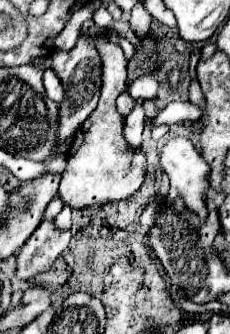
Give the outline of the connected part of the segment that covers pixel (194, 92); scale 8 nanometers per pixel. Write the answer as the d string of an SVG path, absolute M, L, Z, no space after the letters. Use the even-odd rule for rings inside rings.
M193 78L193 80L191 80L191 86L189 86L189 102L199 104L199 106L205 110L205 96L203 96L203 92L201 92L201 88L199 88L197 78Z

